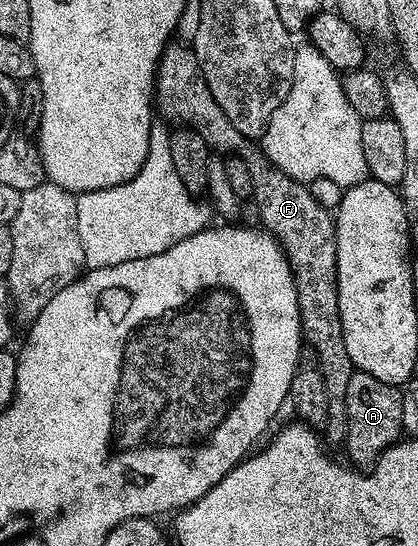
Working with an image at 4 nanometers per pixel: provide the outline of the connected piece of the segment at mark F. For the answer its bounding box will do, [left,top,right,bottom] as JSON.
[154,41,353,444]

